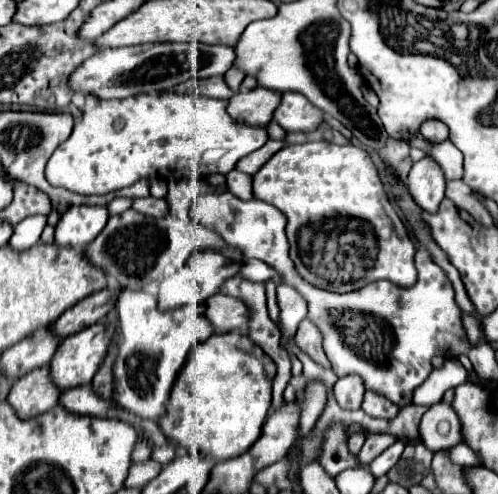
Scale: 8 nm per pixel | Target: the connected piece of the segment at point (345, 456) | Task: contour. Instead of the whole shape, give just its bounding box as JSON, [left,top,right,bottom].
[320,423,360,477]

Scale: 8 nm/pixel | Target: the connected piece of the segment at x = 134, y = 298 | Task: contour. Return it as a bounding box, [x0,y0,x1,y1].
[114,289,214,419]

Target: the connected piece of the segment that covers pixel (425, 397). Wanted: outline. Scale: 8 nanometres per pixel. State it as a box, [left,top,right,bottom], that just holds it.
[412,359,470,405]

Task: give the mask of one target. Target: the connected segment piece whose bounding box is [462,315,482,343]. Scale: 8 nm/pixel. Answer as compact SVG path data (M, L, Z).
M462 315L462 319L464 319L464 327L466 327L466 333L468 333L468 339L472 343L482 341L480 331L478 331L478 325L476 325L476 319L472 319L472 315Z

